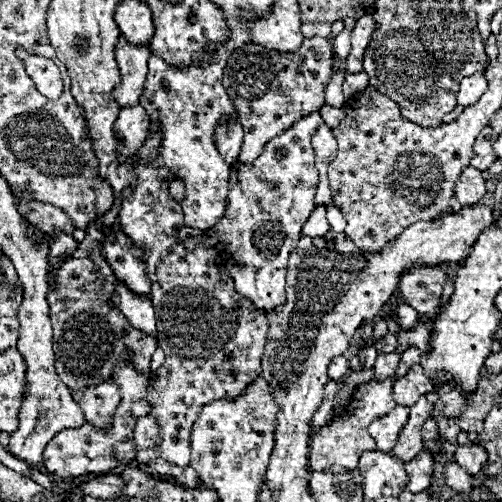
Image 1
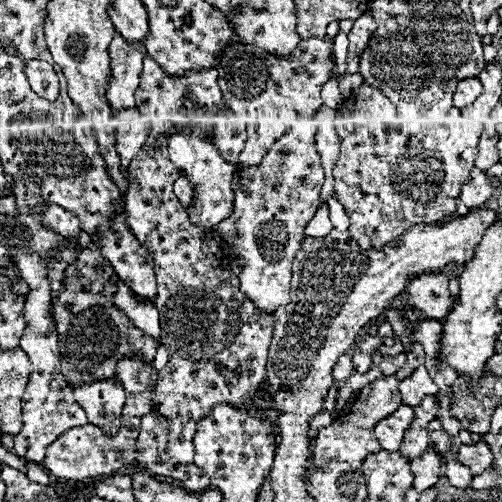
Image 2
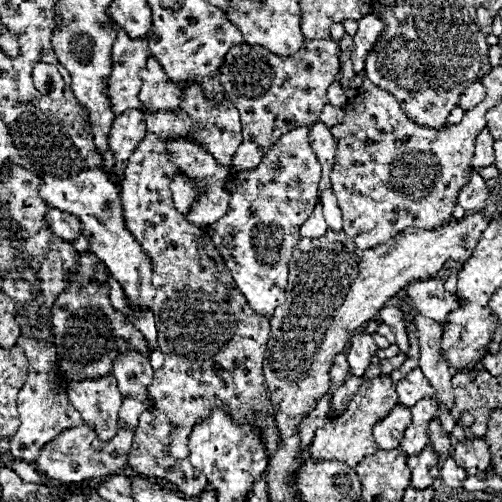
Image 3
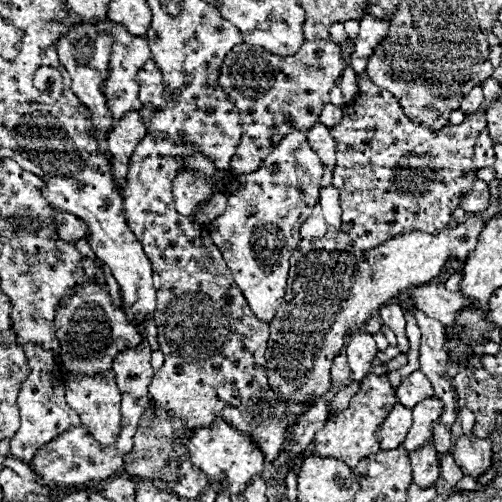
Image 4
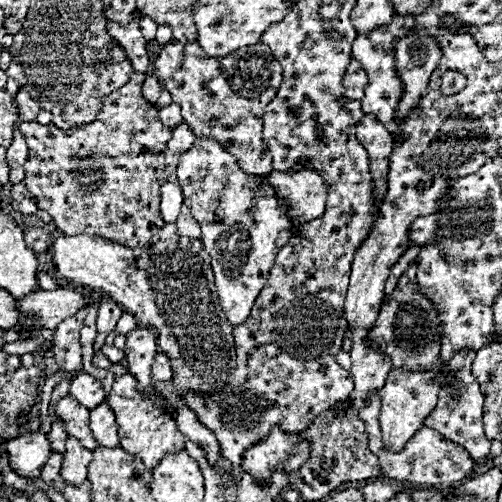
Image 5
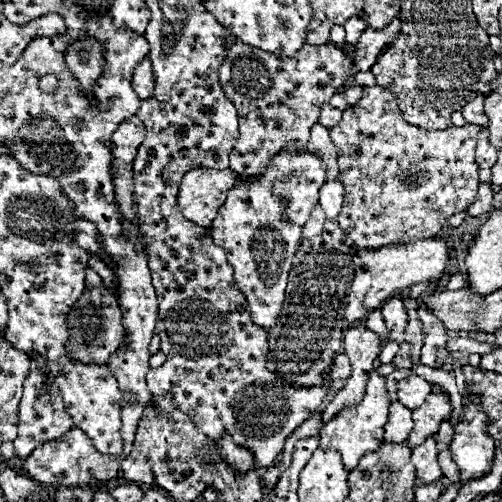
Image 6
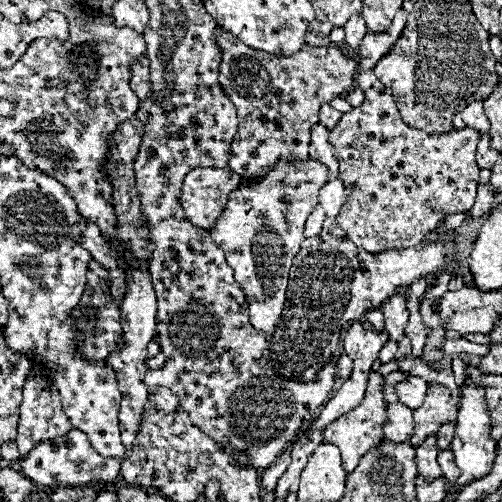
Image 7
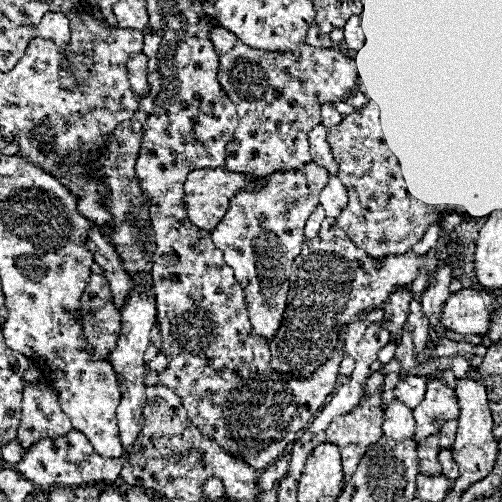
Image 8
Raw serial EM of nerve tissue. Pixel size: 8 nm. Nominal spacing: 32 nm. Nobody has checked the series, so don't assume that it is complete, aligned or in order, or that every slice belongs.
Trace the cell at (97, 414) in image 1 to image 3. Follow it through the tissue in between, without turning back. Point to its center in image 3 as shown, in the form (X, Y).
(99, 402)

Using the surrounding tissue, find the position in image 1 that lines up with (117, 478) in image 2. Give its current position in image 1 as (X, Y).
(113, 478)

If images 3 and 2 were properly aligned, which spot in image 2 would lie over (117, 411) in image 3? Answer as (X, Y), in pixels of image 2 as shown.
(121, 411)

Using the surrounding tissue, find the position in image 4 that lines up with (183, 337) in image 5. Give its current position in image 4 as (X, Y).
(318, 337)

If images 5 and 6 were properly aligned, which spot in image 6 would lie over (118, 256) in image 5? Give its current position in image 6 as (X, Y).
(383, 256)

